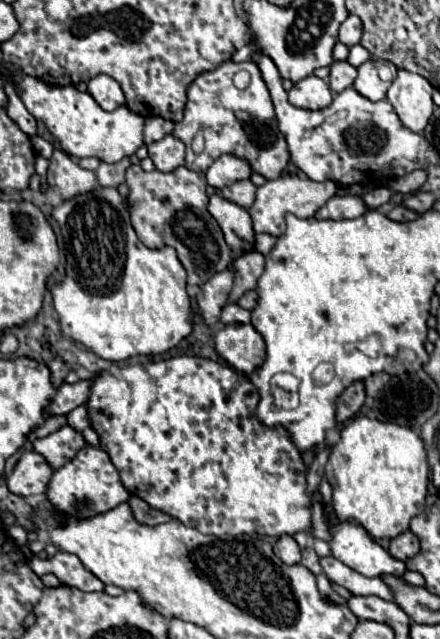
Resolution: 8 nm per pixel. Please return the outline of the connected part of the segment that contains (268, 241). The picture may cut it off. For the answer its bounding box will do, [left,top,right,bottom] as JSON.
[255,233,277,255]

